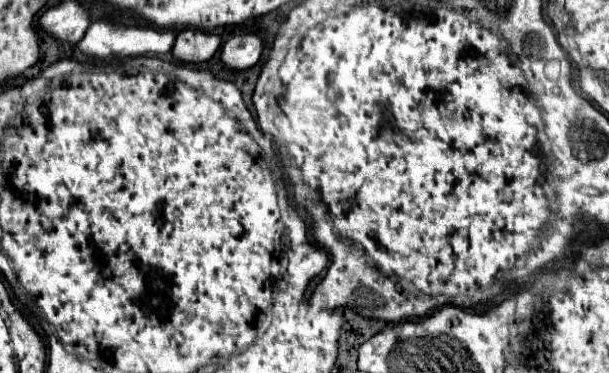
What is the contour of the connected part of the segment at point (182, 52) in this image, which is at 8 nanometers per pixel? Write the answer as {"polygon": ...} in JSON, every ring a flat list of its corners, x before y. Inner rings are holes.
{"polygon":[[185,29,177,35,171,53,175,59,183,63,203,63,215,55,219,45,221,39,213,33,199,29]]}

